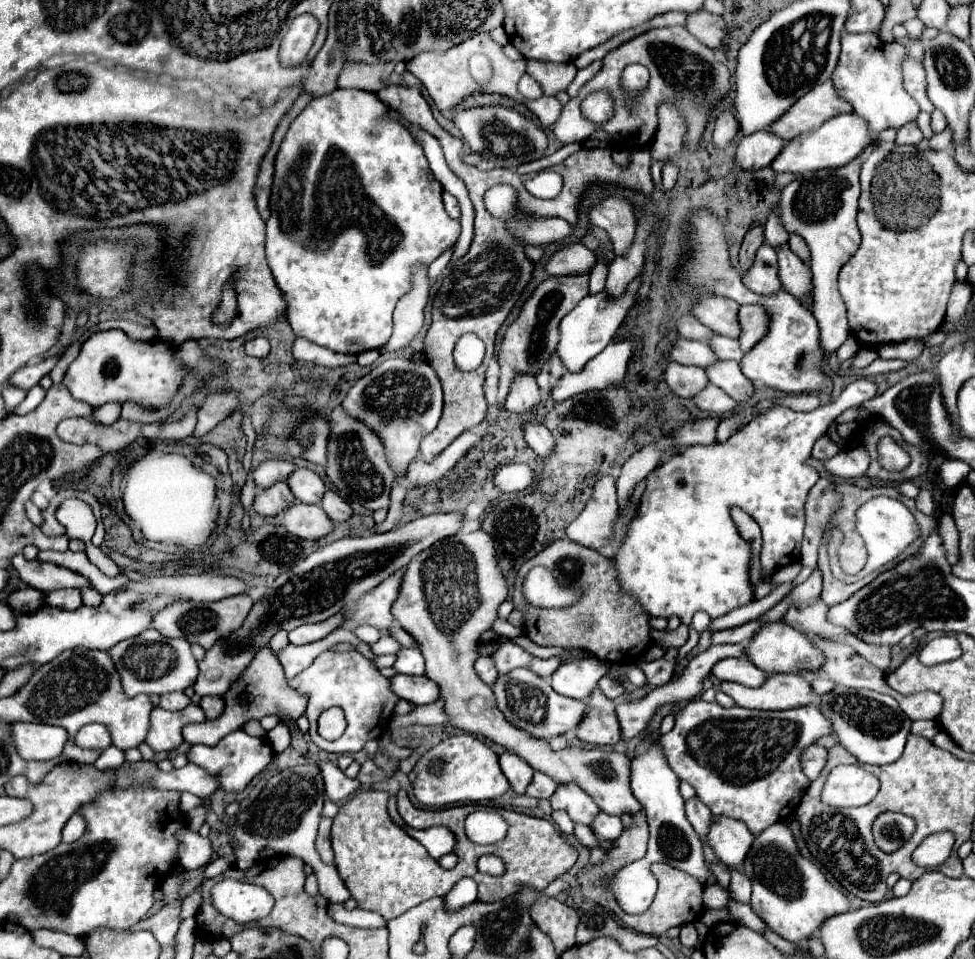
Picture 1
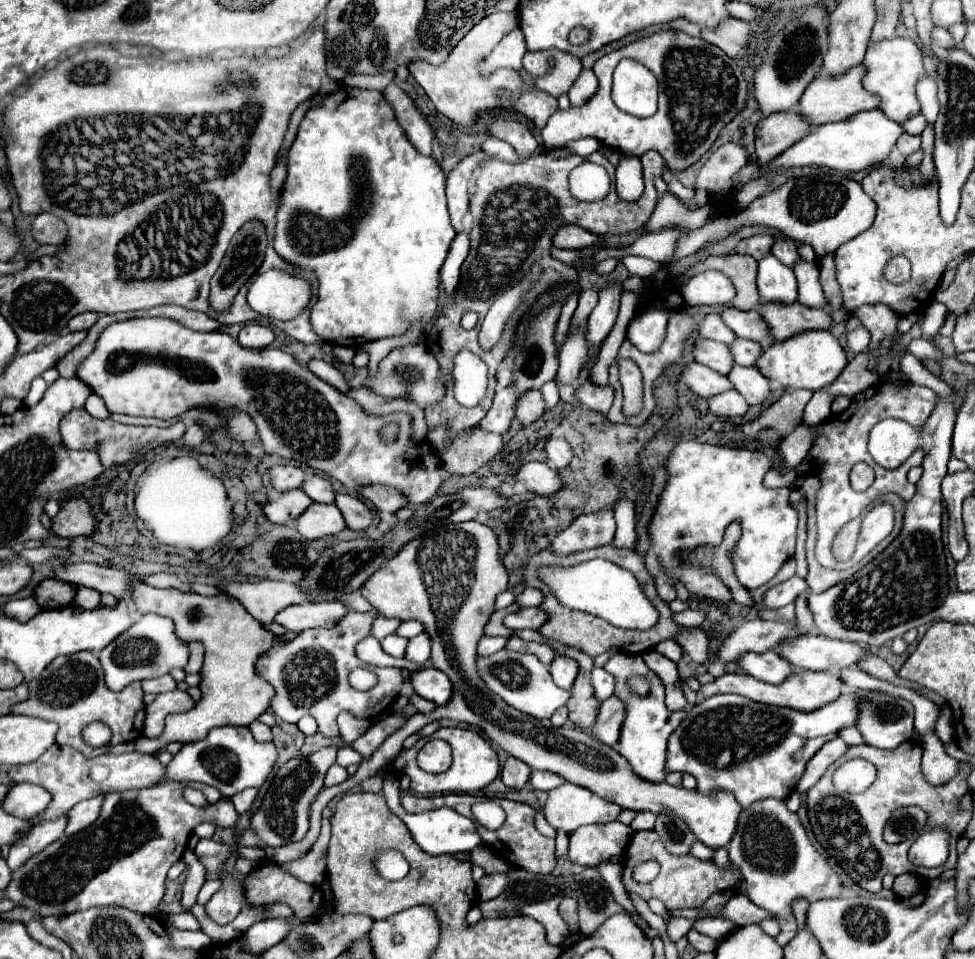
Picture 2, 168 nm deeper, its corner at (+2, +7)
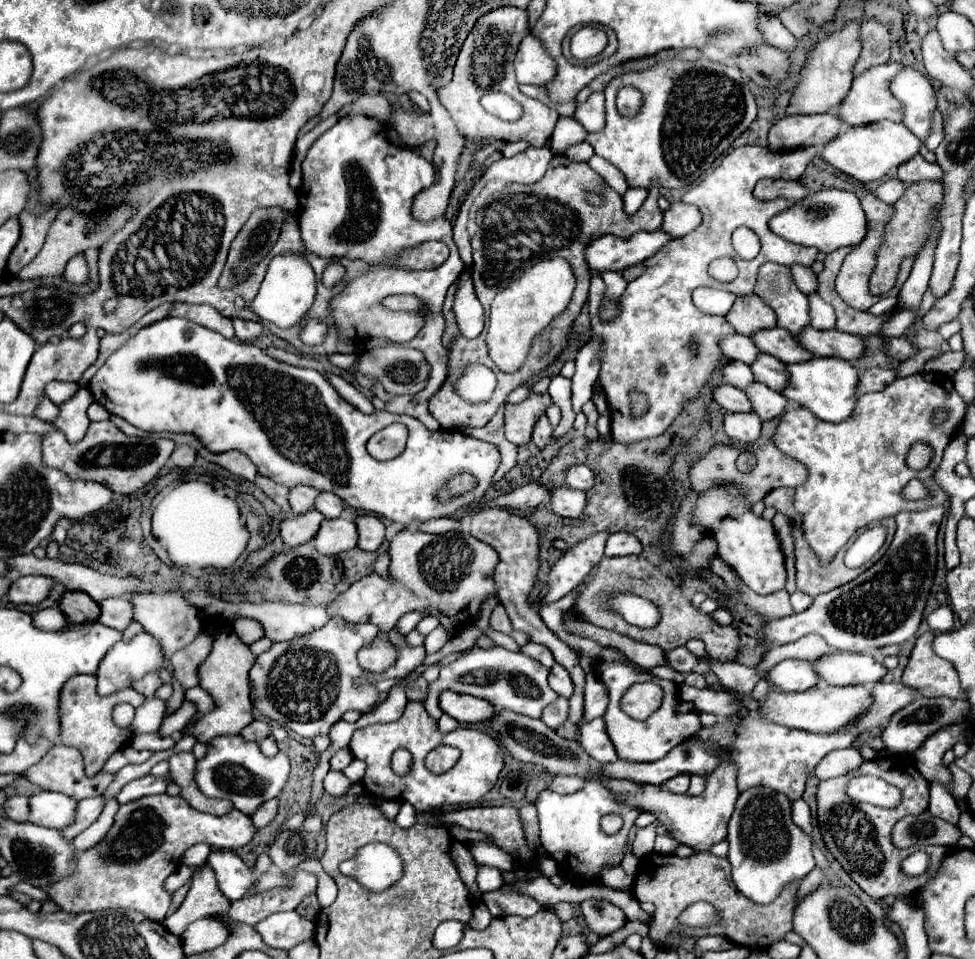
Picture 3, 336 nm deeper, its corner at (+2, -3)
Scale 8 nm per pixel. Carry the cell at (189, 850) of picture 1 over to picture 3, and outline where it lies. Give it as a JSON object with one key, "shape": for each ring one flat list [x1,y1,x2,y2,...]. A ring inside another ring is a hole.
{"shape":[[211,850,205,862,213,868,219,890,229,900,245,898,255,882,255,874,243,864,243,860,231,850]]}

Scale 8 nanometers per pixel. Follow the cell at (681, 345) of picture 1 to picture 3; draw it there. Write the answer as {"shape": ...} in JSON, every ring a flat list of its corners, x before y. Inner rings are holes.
{"shape":[[727,362,721,368,721,376,727,384,731,384,735,388,741,388,741,390,755,380,753,374,751,374,751,368,745,362]]}

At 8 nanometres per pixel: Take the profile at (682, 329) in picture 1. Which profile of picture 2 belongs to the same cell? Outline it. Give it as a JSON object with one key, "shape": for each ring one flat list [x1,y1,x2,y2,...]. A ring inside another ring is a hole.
{"shape":[[719,314,705,316,705,320,699,324,699,336,717,340,717,342,725,342,725,344,731,344,737,338,737,334,733,330,729,330,729,326,725,326,725,322,721,320]]}

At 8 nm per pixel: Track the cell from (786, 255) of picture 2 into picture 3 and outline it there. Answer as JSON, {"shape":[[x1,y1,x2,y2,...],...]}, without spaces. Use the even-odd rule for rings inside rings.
{"shape":[[793,264,793,266,789,266,789,270,791,270,791,276,793,276,797,288,803,294,813,294,815,292,815,288,817,288,817,276,813,274,813,270,809,266]]}

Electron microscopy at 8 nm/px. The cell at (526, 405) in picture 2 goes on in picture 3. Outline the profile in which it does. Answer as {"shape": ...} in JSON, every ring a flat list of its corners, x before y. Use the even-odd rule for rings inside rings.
{"shape":[[541,414,541,416,537,418,537,422,535,422,535,426,533,426,533,436,531,436,531,440,537,444,537,448,543,448,543,446,549,442,551,434,553,434,553,428,551,428,547,416]]}

